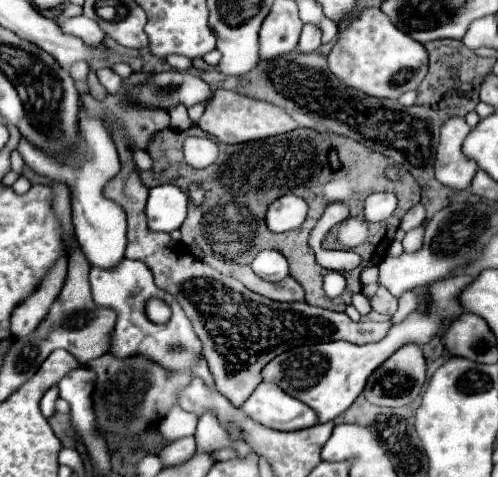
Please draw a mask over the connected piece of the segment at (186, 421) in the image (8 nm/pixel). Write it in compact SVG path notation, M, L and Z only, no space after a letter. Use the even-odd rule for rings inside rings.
M172 406L172 410L168 410L168 414L162 418L158 430L174 440L180 436L192 436L196 430L196 422L198 422L196 414L188 414L180 406Z

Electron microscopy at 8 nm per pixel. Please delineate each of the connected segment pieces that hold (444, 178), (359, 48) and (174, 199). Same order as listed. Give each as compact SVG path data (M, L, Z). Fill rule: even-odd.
M450 118L442 126L440 144L436 150L436 180L454 190L466 190L478 170L478 166L462 154L462 142L468 132L470 126L464 122L464 118Z
M368 8L352 18L350 26L342 32L328 54L328 66L344 84L368 96L396 100L402 92L414 90L422 82L428 70L428 54L420 42L402 34L380 8Z
M174 184L156 186L150 190L146 204L148 228L154 232L174 232L186 218L188 196Z

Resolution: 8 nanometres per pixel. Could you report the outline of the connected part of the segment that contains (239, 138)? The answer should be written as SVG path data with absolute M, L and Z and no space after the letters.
M218 88L212 94L212 102L208 102L204 114L200 116L198 126L224 144L240 144L240 142L250 142L250 140L260 140L260 138L290 132L298 124L290 118L290 114L286 110L282 110L278 106L272 106L268 102L252 100L252 98L246 98L242 94Z

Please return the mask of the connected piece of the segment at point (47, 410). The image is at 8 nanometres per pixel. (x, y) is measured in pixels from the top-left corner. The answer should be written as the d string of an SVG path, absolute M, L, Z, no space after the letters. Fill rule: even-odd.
M52 386L52 388L44 394L44 398L42 398L42 402L40 402L46 418L52 418L52 416L54 416L54 402L56 402L56 398L58 398L58 388Z

